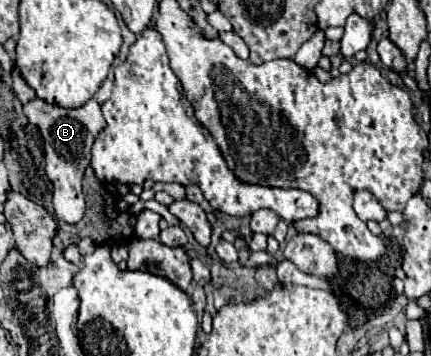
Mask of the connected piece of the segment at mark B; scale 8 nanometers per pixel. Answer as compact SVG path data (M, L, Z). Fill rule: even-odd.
M34 99L24 105L24 113L32 125L40 129L44 141L44 161L46 161L46 175L52 181L52 207L58 221L64 223L78 223L85 214L86 203L82 191L84 169L90 161L90 149L96 139L96 133L106 125L100 105L96 99L90 99L86 105L78 109L64 109L58 105L48 105L42 99Z

